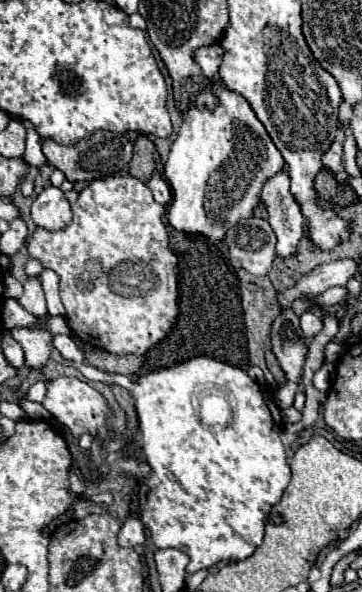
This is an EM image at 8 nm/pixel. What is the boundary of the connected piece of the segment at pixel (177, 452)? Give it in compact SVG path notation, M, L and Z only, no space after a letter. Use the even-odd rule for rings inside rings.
M52 349L50 357L62 365L76 367L88 380L108 385L118 383L134 397L138 409L141 452L152 467L152 473L146 477L146 481L139 484L139 514L156 547L174 547L184 551L190 557L190 567L186 567L186 573L194 573L212 567L218 561L250 557L262 545L266 515L280 501L286 485L290 483L290 467L286 461L284 445L280 441L280 409L274 403L272 417L268 409L270 399L256 381L252 381L242 369L208 357L196 357L176 367L152 371L138 378L100 373L90 365L66 361L56 349ZM216 385L226 385L228 403L232 409L232 423L226 427L206 425L200 419L200 393Z

